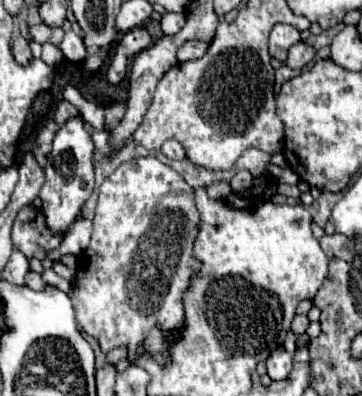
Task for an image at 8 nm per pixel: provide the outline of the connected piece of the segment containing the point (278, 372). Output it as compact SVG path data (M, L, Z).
M285 348L275 350L269 358L267 358L267 374L271 380L283 380L289 376L293 368L293 358Z

